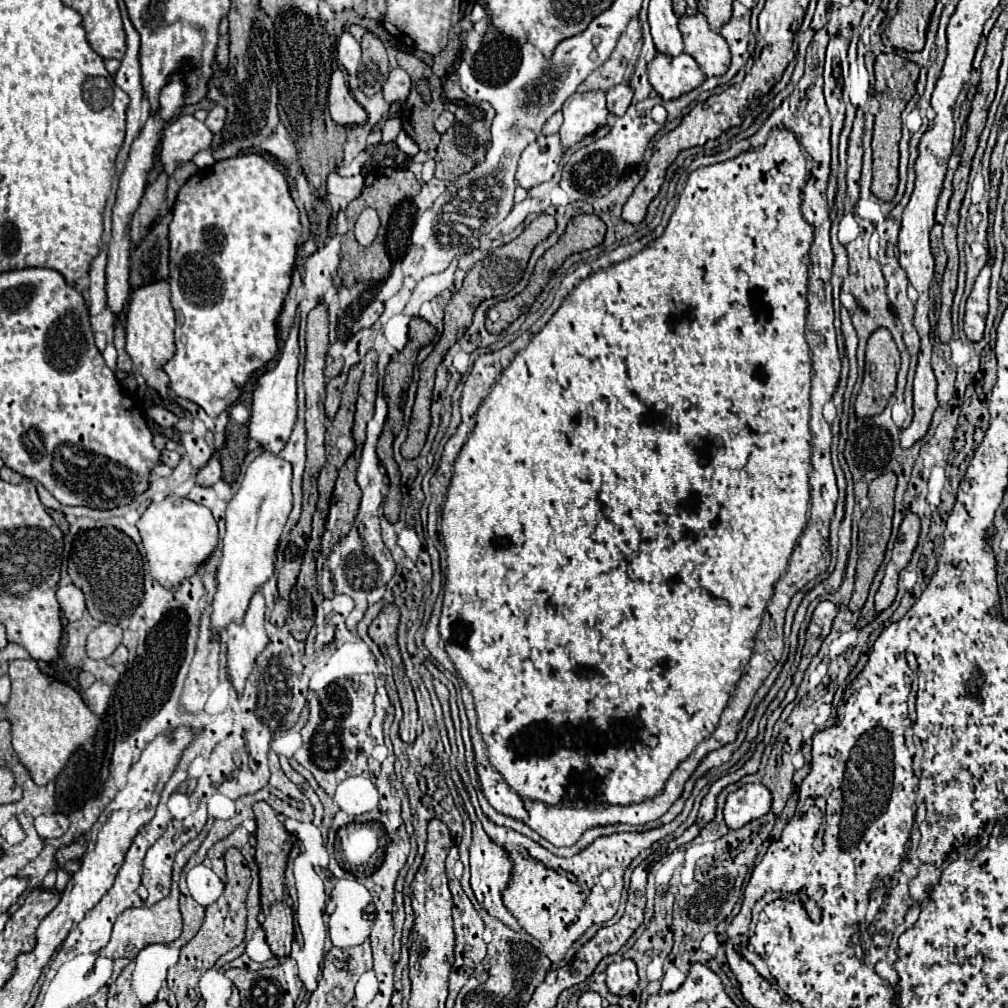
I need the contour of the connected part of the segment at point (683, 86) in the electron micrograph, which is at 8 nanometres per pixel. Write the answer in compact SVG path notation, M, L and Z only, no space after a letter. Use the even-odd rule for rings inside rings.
M659 54L649 64L649 84L665 102L695 90L703 80L701 68L689 54L679 54L677 58Z

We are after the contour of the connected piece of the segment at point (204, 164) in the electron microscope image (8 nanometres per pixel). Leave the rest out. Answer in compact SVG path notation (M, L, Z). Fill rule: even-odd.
M201 150L201 152L197 152L197 154L193 156L193 164L195 164L197 168L201 168L201 170L213 166L215 160L213 160L213 156L211 156L211 150Z

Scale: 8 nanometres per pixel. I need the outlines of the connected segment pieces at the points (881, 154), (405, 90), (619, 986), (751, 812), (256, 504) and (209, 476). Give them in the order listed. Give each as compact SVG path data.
M879 54L875 58L875 98L879 100L881 108L875 116L875 130L873 130L873 182L871 192L883 200L891 202L897 192L897 164L899 164L899 138L901 138L901 122L899 116L905 110L907 102L915 94L915 84L919 78L919 66L901 58L899 54Z
M395 68L389 72L389 80L383 86L383 96L385 100L393 102L393 100L405 100L409 96L411 90L411 80L409 74L401 68Z
M621 960L607 968L607 988L615 996L627 996L637 988L637 968L633 960Z
M745 784L727 796L723 806L723 818L731 830L739 830L747 822L765 816L769 808L769 790L763 784Z
M263 452L249 464L239 492L227 504L223 558L217 570L217 592L211 602L211 634L221 634L231 622L241 624L249 600L273 576L275 550L291 506L293 496L289 462L277 458L275 454Z
M211 460L205 468L201 468L195 476L195 482L199 486L213 486L215 482L221 480L221 464L219 460Z

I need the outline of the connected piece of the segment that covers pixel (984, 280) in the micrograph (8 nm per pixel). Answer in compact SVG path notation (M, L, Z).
M991 260L985 264L985 268L977 274L973 290L967 298L965 306L965 318L963 318L963 330L969 340L979 342L983 338L985 330L985 318L987 318L987 294L989 294L989 276L991 276Z

